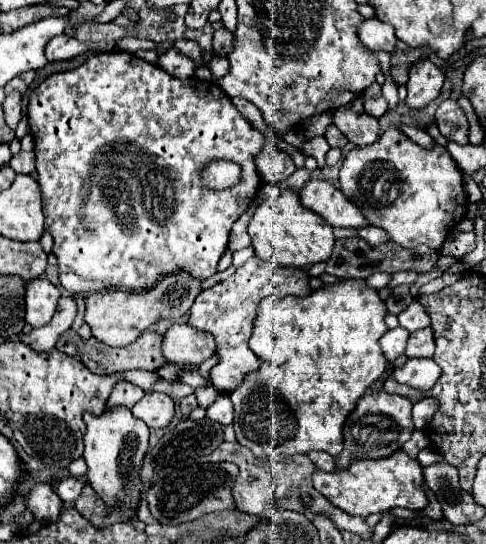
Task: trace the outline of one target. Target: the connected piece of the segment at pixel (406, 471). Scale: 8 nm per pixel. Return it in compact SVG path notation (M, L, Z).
M405 451L391 453L385 459L353 459L347 469L335 469L333 473L321 473L321 469L313 473L313 485L321 495L325 495L335 507L343 509L345 513L361 517L367 517L371 513L383 513L393 507L425 509L429 501L421 489L421 483L423 467Z

